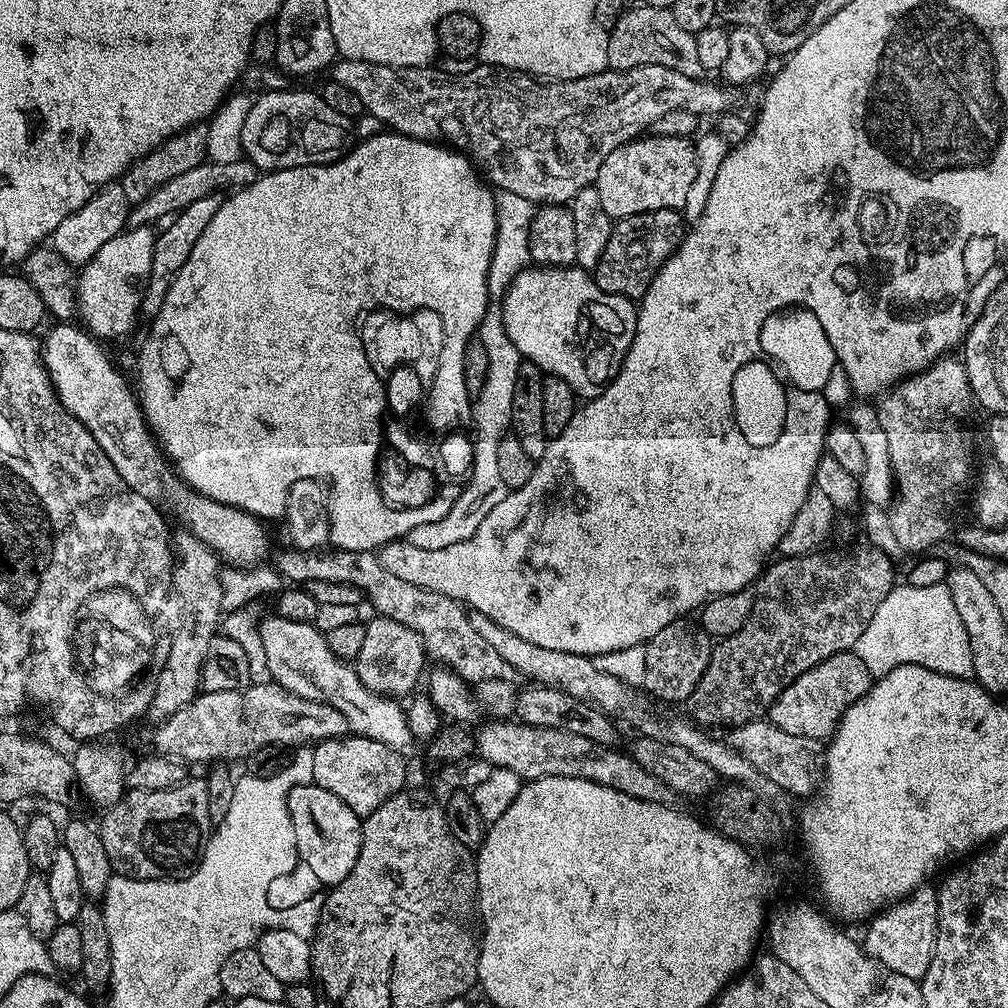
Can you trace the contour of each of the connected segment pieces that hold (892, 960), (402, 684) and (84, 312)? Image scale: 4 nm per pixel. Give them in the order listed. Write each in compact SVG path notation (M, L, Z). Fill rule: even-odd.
M921 886L903 900L887 905L871 917L872 925L869 926L864 940L862 939L862 948L880 965L881 969L902 974L917 982L924 979L936 945L938 926L936 893L935 887Z
M379 614L373 617L372 621L364 624L366 638L362 641L362 650L358 650L354 661L358 678L362 686L374 690L380 696L404 698L406 695L407 697L413 691L411 688L419 680L421 683L426 672L422 640L418 638L418 634L414 634L414 630L410 630L408 626L402 626L402 622L394 622Z
M151 227L128 228L119 232L94 258L90 258L88 264L83 265L82 271L78 276L78 287L76 298L78 301L78 316L85 320L87 331L95 336L101 342L116 340L119 336L124 336L140 316L140 303L144 297L144 287L148 285L150 278L150 262L154 258L154 242L156 241L156 232Z

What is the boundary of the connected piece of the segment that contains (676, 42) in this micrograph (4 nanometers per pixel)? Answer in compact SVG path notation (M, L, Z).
M641 3L637 8L629 7L618 18L618 22L608 32L608 68L621 72L634 66L670 66L670 70L678 70L678 74L687 76L705 75L702 62L698 62L698 46L693 33L682 30L674 18L671 7L655 8Z

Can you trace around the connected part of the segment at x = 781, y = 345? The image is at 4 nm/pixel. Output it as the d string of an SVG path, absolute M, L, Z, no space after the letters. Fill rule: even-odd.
M788 308L788 320L776 320L772 328L760 324L760 351L788 372L788 380L796 388L807 392L823 391L837 367L830 340L811 308Z

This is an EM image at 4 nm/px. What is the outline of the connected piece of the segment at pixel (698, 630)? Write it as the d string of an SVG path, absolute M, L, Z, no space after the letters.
M687 619L670 622L654 638L643 645L645 650L645 680L642 688L653 701L665 700L668 704L687 701L688 696L698 684L698 678L706 672L706 666L712 657L713 637L706 634L699 623L688 624Z

